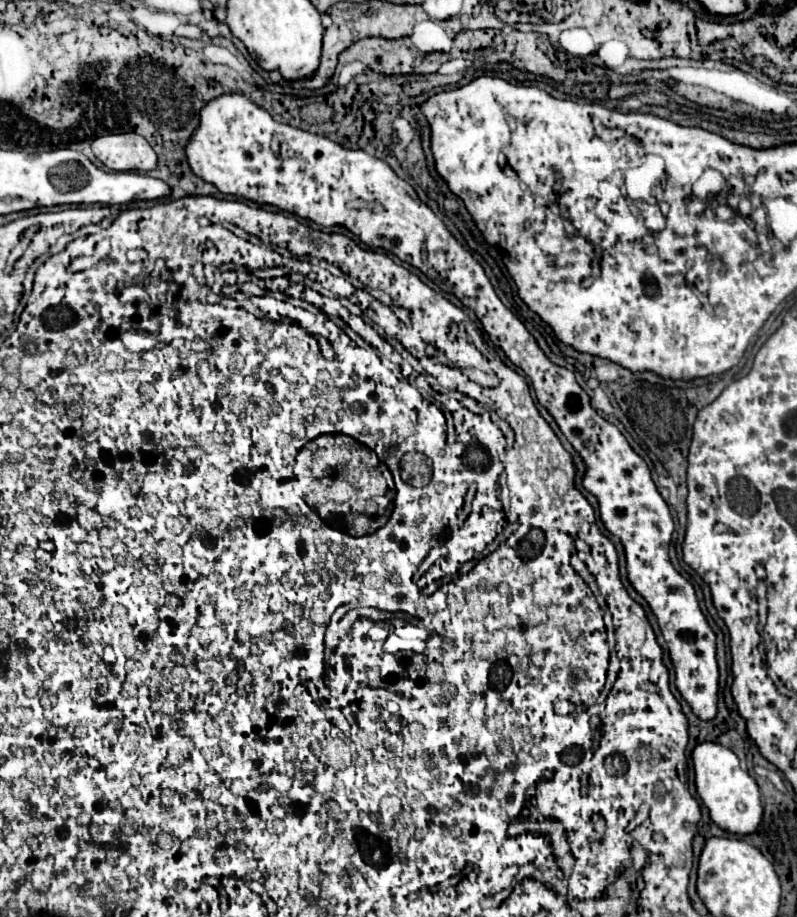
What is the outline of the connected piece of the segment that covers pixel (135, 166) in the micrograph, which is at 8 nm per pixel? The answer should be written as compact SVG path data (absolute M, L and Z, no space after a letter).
M134 132L110 134L94 140L92 152L104 166L114 171L154 170L156 152L152 146Z

